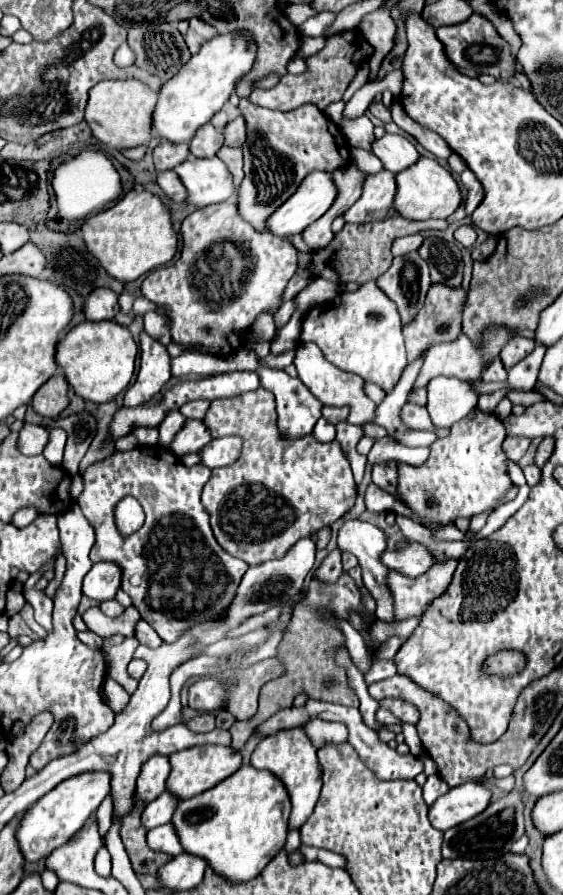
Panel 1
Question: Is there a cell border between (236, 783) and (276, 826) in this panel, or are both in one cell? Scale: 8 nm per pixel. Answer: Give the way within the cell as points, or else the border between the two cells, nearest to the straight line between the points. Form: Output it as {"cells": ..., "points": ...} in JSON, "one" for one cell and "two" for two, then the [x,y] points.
{"cells":"one","points":[[251,807]]}

